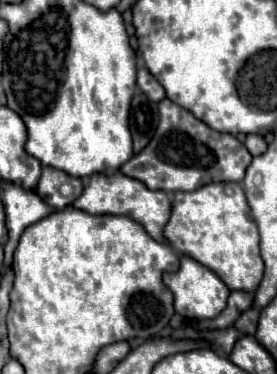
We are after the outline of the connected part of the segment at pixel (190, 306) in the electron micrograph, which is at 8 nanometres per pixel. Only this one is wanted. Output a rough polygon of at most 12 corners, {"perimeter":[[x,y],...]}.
{"perimeter":[[181,256],[163,274],[187,320],[217,318],[229,298],[221,278]]}

